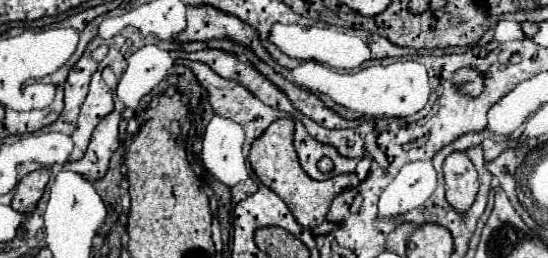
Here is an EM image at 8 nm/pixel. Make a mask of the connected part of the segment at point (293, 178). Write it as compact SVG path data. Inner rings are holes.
M279 118L279 120L275 120L251 144L249 162L251 162L253 172L261 180L261 184L265 184L267 188L271 188L275 194L281 196L281 200L289 206L289 210L293 212L295 220L303 228L313 230L315 226L319 226L325 220L333 198L337 194L341 194L343 190L357 186L359 178L357 178L357 174L339 174L339 176L333 176L333 178L323 180L323 182L317 182L317 180L309 178L303 172L303 168L299 166L299 160L297 160L297 154L295 154L295 148L293 148L293 132L295 132L295 124L293 124L291 118Z

